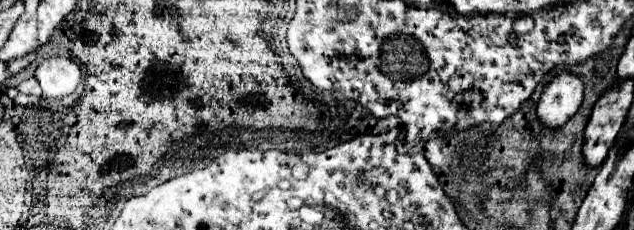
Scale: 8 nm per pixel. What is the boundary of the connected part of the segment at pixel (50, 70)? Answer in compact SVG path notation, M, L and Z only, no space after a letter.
M68 57L44 59L34 73L46 99L60 99L72 95L80 83L80 75L80 67Z

